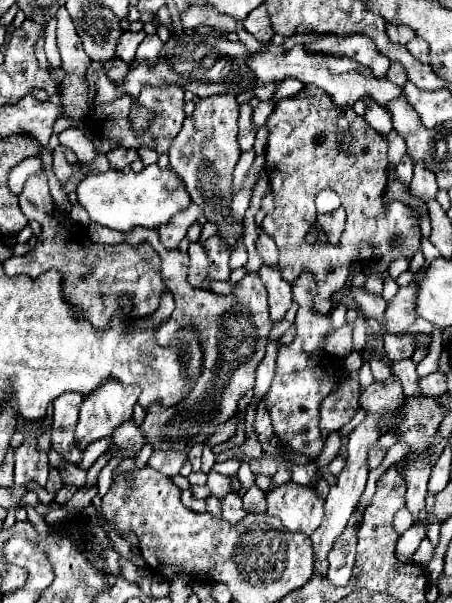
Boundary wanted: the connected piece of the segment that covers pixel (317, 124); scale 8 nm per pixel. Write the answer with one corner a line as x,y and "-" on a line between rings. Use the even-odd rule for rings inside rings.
306,84
304,90
300,90
292,98
282,98
276,102
272,114
266,120
268,128
268,144
266,144
266,166
264,172
270,180
270,188
276,194
276,208
264,218
262,230
272,236
280,250
280,274
286,282
294,284
296,276
302,270
310,270
318,278
318,296
316,296
316,312
330,312
332,310
332,296
344,288
348,282
348,268
352,262
374,262
382,258
388,252
388,244
392,238
400,238
400,244
404,248
404,254
414,256
414,252
420,248
420,220
416,212
400,202
384,204
384,190
386,190
386,178
388,178
388,138
376,132
364,116
358,116
354,108
348,106
336,106
326,92
316,90
316,86
-
330,188
342,198
342,206
346,210
346,228
340,238
340,246
334,246
334,250
326,250
322,244
308,244
304,240
306,232
314,224
314,198
320,190

